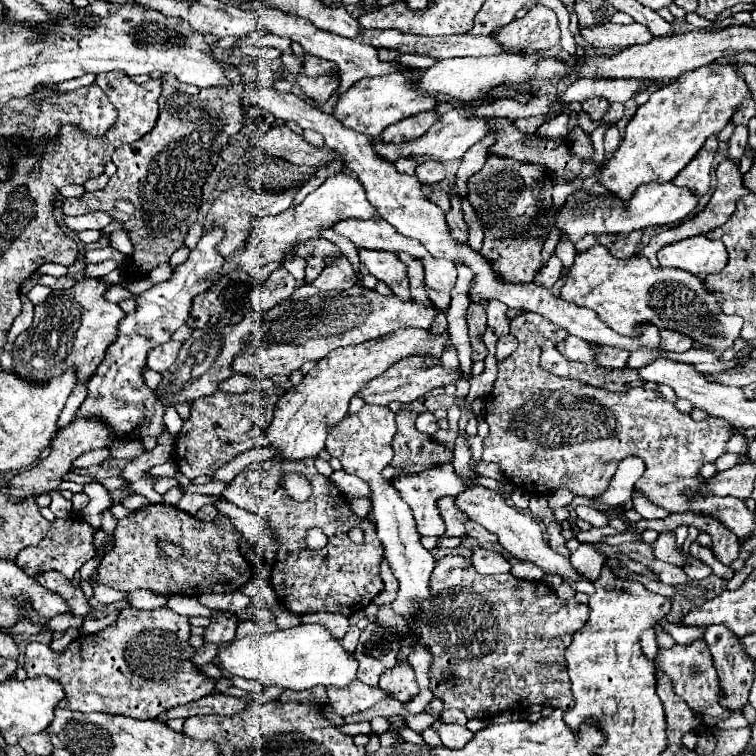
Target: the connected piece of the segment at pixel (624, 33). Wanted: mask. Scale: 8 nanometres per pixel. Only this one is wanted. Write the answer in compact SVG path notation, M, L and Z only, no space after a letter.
M634 22L630 26L622 26L622 24L604 24L604 26L594 26L594 28L580 28L580 34L584 36L584 40L594 46L594 48L628 48L634 44L646 44L650 42L654 36L652 32Z

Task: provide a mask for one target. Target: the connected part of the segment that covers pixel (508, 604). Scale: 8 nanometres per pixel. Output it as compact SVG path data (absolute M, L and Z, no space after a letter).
M442 556L430 576L430 598L420 604L416 618L402 620L390 606L382 606L376 620L390 632L398 632L402 640L398 662L408 661L410 648L405 638L418 632L434 654L430 684L438 684L434 686L438 699L442 701L444 697L440 686L470 682L462 694L459 685L454 685L458 700L452 696L448 704L459 709L461 699L468 719L483 719L502 710L522 706L526 710L530 704L552 706L564 712L574 706L564 650L572 634L584 628L588 612L586 604L558 600L554 590L542 582L520 580L512 574L482 576L468 558Z

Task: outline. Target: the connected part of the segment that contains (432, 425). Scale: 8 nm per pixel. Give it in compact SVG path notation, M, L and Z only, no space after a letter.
M424 412L424 414L420 414L420 416L418 416L418 420L416 420L416 428L418 428L420 432L434 434L434 432L438 430L438 422L436 422L434 414L430 414L430 412Z

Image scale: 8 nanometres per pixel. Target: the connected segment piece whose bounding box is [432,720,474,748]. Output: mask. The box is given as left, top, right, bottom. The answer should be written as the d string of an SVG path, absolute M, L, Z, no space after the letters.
M434 722L432 724L434 730L438 730L438 736L442 740L444 746L448 748L462 748L466 742L470 742L470 736L474 732L470 732L468 728L464 726L458 726L458 724L444 724L444 722Z

